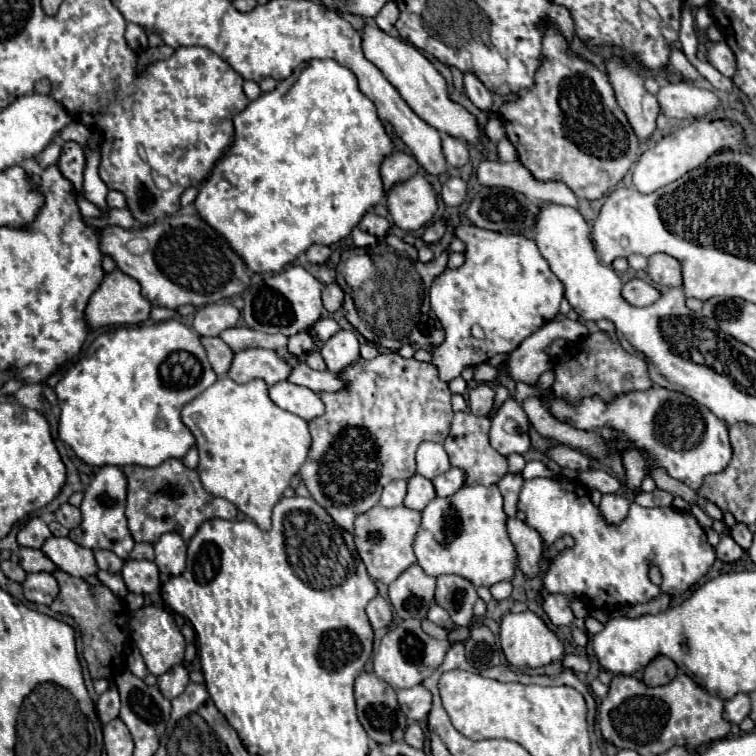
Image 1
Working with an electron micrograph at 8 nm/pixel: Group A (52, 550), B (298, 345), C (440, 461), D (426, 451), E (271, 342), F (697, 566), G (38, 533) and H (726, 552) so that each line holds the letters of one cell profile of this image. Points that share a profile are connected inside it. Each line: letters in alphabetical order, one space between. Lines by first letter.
A
B
C D
E
F
G
H

